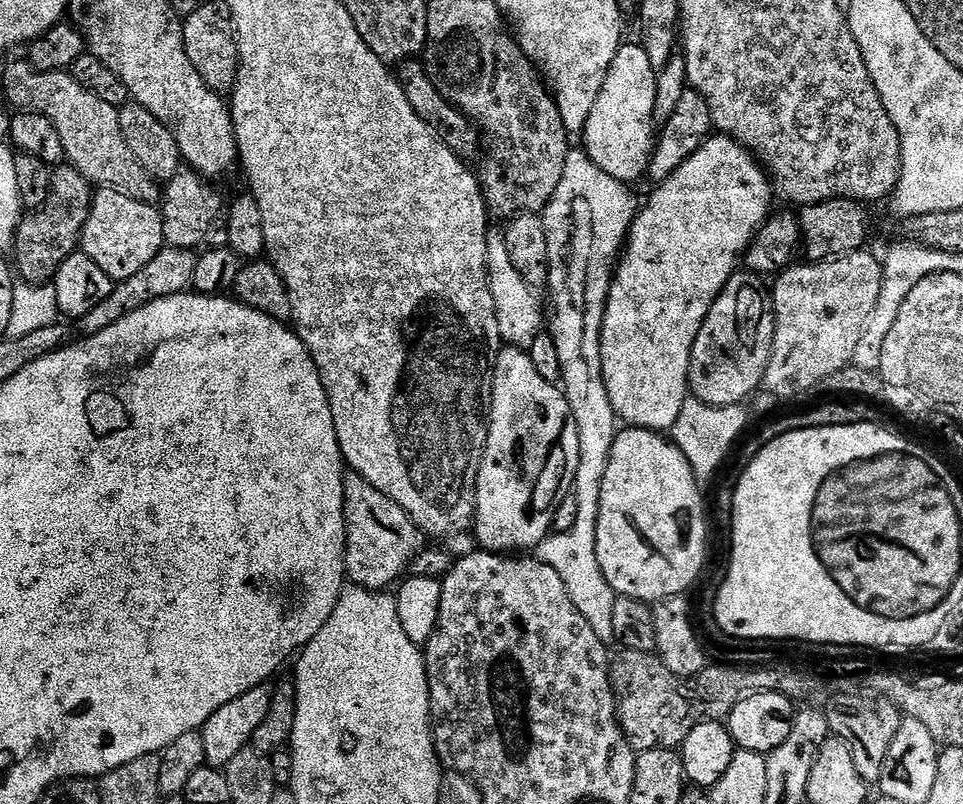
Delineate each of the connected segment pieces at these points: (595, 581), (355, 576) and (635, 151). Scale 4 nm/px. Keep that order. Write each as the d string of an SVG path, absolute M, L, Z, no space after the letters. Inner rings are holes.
M596 376L596 380L592 380L592 384L598 384L598 396L602 396L602 412L600 412L600 408L594 408L596 412L592 410L592 416L590 416L590 400L596 394L592 394L592 390L588 390L586 422L580 420L580 416L570 416L576 436L580 439L580 457L576 460L576 517L573 518L568 532L560 532L557 536L549 534L540 541L538 558L542 562L554 566L554 570L558 570L558 578L562 578L562 582L566 582L566 590L570 594L574 606L578 606L582 618L586 618L586 622L590 622L590 630L594 630L594 634L598 634L601 642L608 646L616 638L612 615L617 595L610 586L610 582L606 582L606 578L598 566L596 515L600 509L602 478L606 474L610 450L614 446L614 438L618 431L618 417L606 394L604 376Z
M355 474L349 475L344 482L344 522L348 526L346 576L353 585L361 588L388 590L409 571L412 560L426 544L425 533L398 502Z
M612 58L607 74L603 78L600 86L598 98L592 103L590 117L584 127L582 138L586 140L585 147L590 158L604 171L616 180L632 184L633 181L641 178L647 173L648 164L654 151L656 141L656 126L651 120L658 103L656 95L657 73L651 67L634 66L636 72L628 70L630 66L624 66L624 72L616 66L616 58Z

